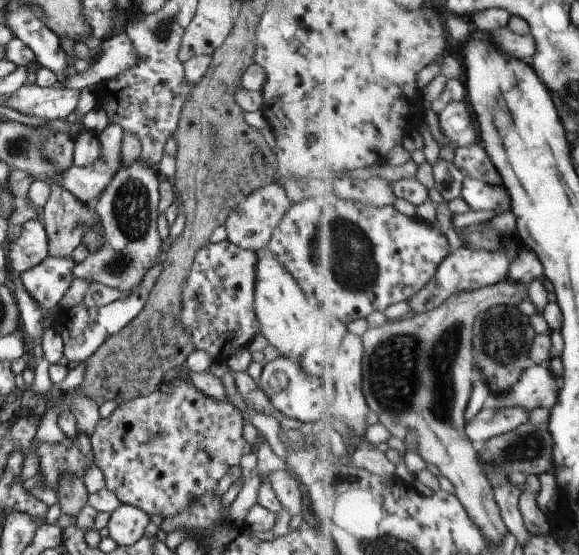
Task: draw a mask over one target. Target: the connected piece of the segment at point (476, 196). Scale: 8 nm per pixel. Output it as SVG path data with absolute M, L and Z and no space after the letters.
M467 177L462 198L474 211L493 210L494 215L513 211L509 191L481 179Z

